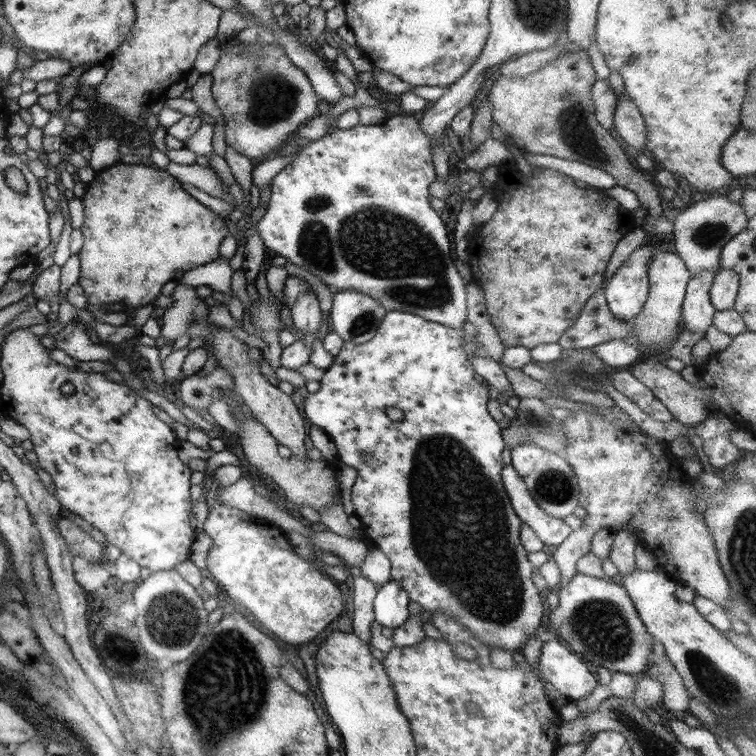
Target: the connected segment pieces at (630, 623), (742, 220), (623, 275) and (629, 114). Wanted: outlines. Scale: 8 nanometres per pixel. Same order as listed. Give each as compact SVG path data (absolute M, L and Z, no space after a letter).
M575 572L569 582L558 588L557 598L557 606L551 608L548 620L555 630L556 638L569 645L571 651L586 662L591 662L593 666L603 667L613 673L621 672L640 677L647 670L647 658L653 656L651 644L654 640L641 623L635 606L621 584L613 579L600 579Z
M726 191L708 195L706 199L686 206L673 221L671 237L675 254L683 261L691 276L699 271L720 270L720 248L745 228L747 220L739 203L727 199Z
M649 244L637 247L609 278L604 296L617 321L629 323L641 311L648 295L647 264L655 250Z
M623 94L619 96L613 112L613 128L615 135L623 139L631 148L644 152L647 142L647 129L643 117L631 99Z

